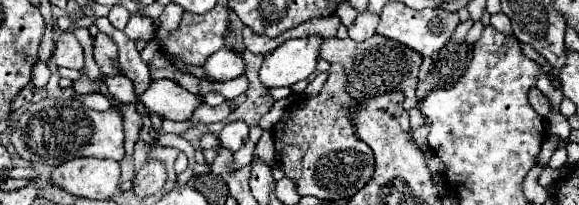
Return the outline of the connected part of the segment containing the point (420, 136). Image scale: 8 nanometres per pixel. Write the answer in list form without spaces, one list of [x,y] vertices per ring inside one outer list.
[[[424,125],[423,127],[417,129],[410,130],[411,137],[415,139],[415,141],[422,146],[422,151],[424,152],[431,151],[427,143],[428,134],[429,134],[429,127],[427,125]]]

